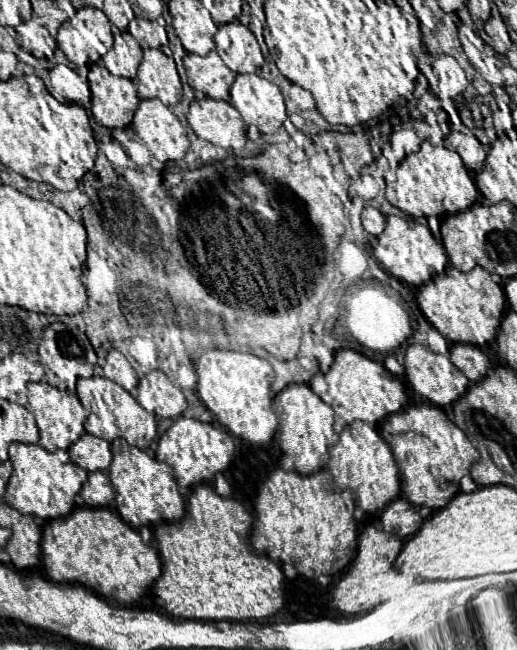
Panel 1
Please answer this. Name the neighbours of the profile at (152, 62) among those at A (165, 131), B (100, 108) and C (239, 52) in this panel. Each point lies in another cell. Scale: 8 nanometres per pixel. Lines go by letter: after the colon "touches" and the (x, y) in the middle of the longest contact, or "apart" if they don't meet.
A: touches (159, 100)
B: touches (136, 90)
C: apart

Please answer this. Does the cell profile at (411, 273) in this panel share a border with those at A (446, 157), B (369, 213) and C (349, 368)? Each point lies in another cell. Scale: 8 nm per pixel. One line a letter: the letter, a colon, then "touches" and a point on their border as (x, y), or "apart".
A: touches (413, 218)
B: touches (384, 228)
C: apart

